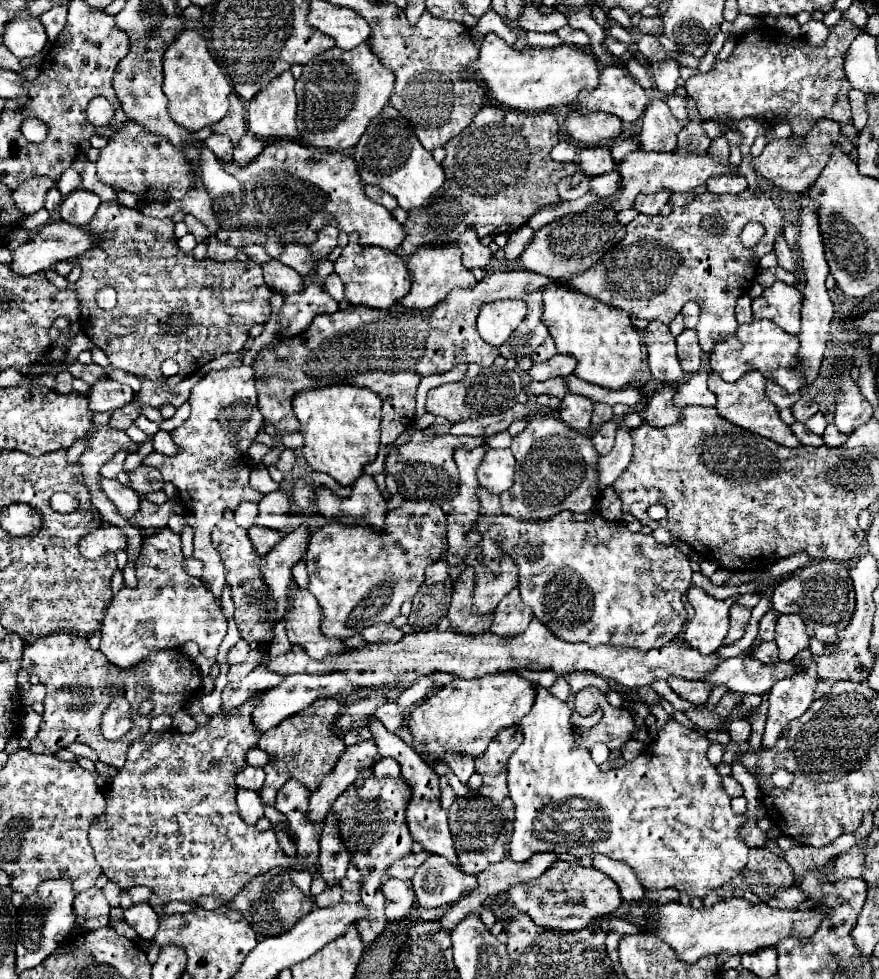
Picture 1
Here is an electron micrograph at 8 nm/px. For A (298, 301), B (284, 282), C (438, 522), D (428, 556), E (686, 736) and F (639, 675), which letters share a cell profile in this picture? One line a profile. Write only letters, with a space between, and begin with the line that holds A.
A
B
C D
E
F

